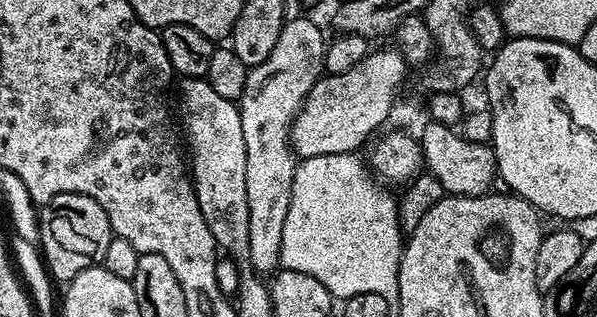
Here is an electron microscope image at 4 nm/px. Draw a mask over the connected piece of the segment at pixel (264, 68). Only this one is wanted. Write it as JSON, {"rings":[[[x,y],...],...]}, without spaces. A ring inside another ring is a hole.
{"rings":[[[291,16],[280,31],[280,39],[276,39],[276,47],[272,47],[268,59],[264,63],[253,66],[247,72],[244,91],[240,98],[240,127],[244,127],[244,151],[246,166],[244,167],[244,187],[248,187],[248,255],[251,270],[267,275],[273,274],[280,265],[280,247],[284,239],[284,219],[288,219],[288,203],[292,203],[292,181],[296,175],[299,158],[290,145],[290,128],[298,117],[302,106],[308,99],[308,91],[323,76],[326,63],[326,47],[328,37],[314,21],[306,17]]]}

